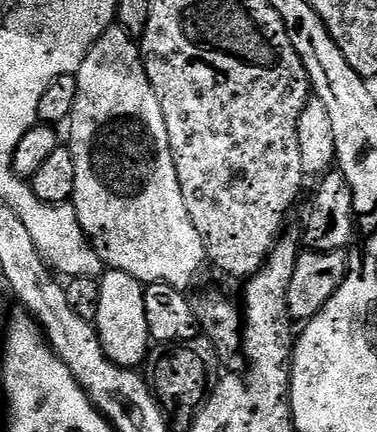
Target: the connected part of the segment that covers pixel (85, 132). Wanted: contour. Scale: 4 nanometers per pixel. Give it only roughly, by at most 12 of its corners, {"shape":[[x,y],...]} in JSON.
{"shape":[[137,39],[76,74],[70,204],[105,267],[206,266]]}

